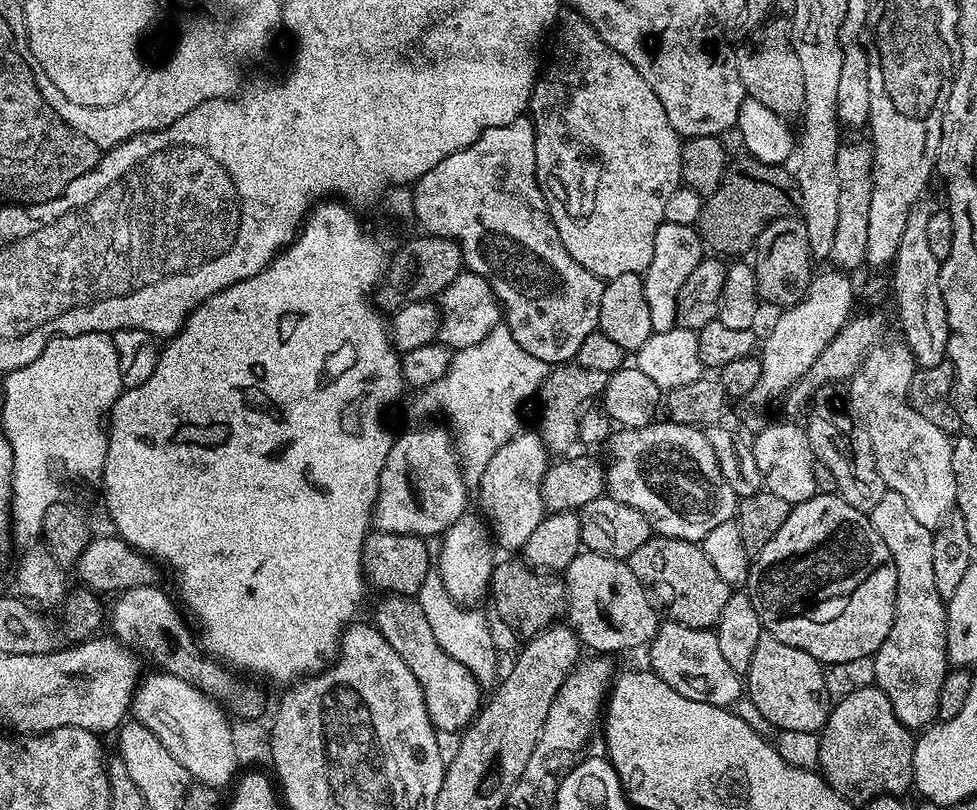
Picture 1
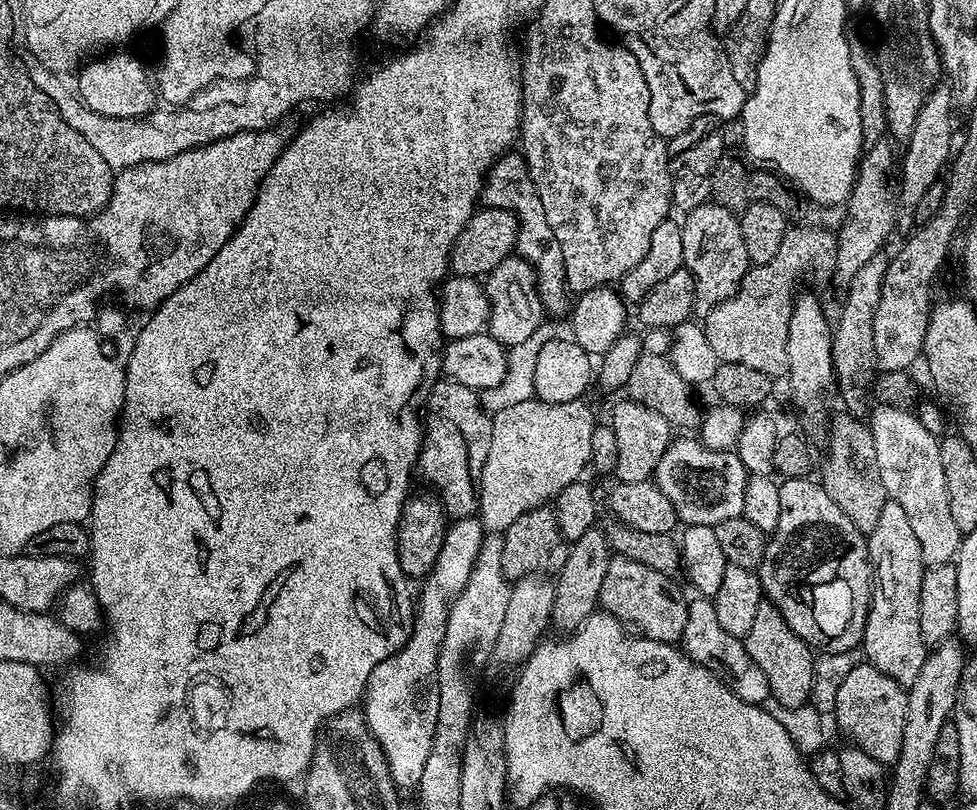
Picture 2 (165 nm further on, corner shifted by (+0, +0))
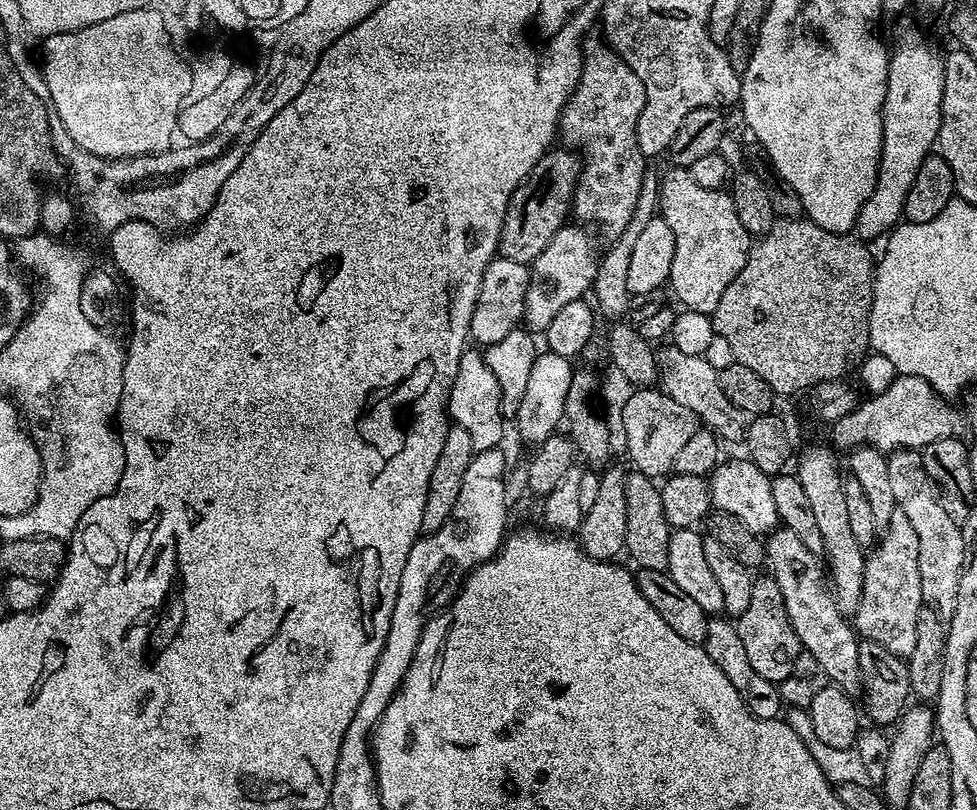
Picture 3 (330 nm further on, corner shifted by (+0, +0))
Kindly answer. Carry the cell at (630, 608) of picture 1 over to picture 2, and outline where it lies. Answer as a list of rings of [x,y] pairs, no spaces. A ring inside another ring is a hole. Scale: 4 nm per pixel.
[[[613,555],[606,570],[606,582],[602,582],[599,607],[611,616],[617,616],[623,624],[631,626],[648,640],[679,645],[686,630],[689,601],[684,600],[679,586],[672,579],[667,572],[642,566],[642,562],[634,562],[625,556]]]

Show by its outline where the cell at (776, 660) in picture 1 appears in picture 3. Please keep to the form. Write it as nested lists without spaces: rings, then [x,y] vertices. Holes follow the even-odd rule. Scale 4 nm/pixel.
[[[771,574],[760,575],[752,582],[754,590],[750,593],[750,606],[742,612],[735,625],[738,638],[742,638],[742,646],[750,657],[750,666],[754,666],[762,678],[779,682],[790,678],[802,649],[798,634],[794,634],[794,626],[790,626],[790,614],[786,614],[786,601],[782,598],[782,590],[778,590],[778,582]]]

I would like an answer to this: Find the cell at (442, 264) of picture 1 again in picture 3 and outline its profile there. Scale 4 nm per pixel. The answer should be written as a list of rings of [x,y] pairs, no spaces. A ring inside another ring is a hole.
[[[560,146],[550,150],[534,166],[528,175],[514,190],[508,203],[506,218],[502,222],[499,255],[505,260],[531,265],[532,261],[550,246],[550,238],[565,227],[572,211],[572,199],[576,193],[576,183],[580,177],[582,160],[575,151]]]

